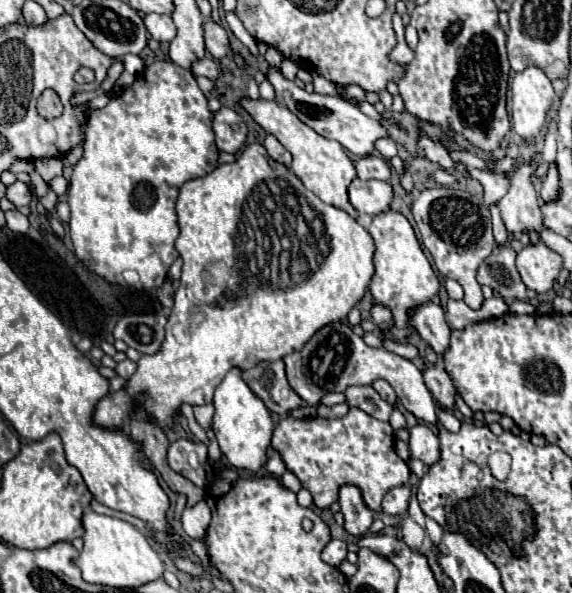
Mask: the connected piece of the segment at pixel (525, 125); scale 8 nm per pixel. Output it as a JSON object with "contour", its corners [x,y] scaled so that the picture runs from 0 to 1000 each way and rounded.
{"contour":[[[937,111],[920,115],[916,121],[902,125],[895,135],[895,216],[906,229],[913,229],[923,239],[934,239],[944,219],[951,216],[955,192],[969,172],[969,152],[962,135],[951,128],[951,121]]]}

